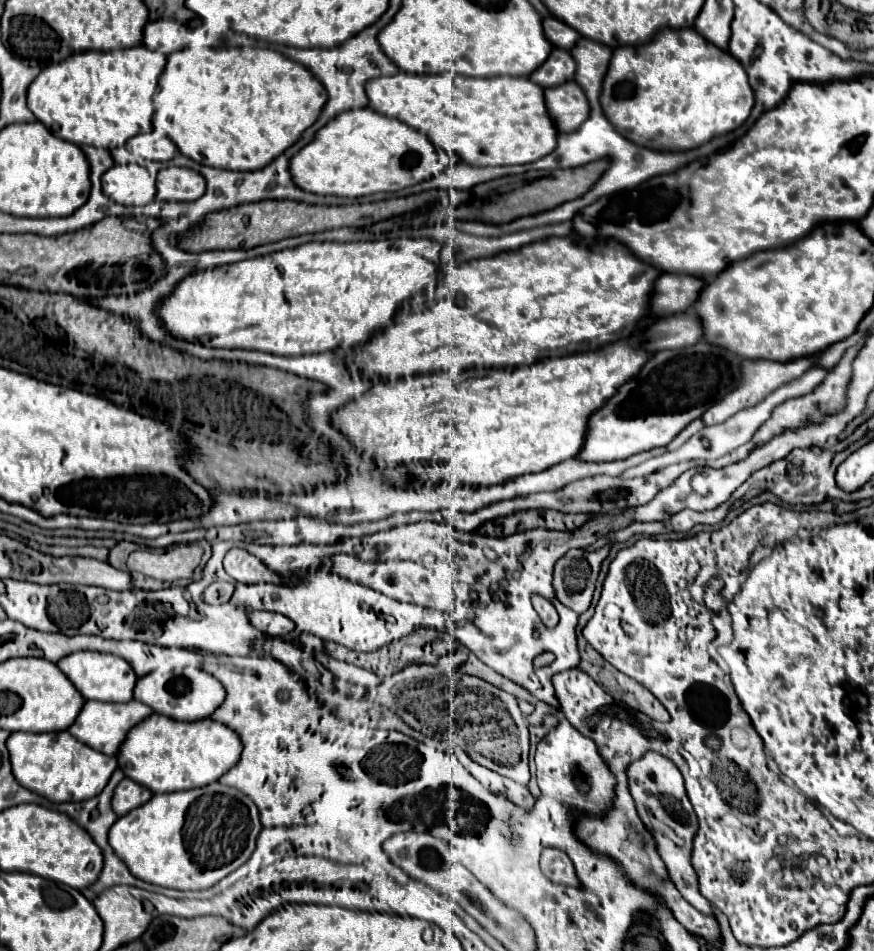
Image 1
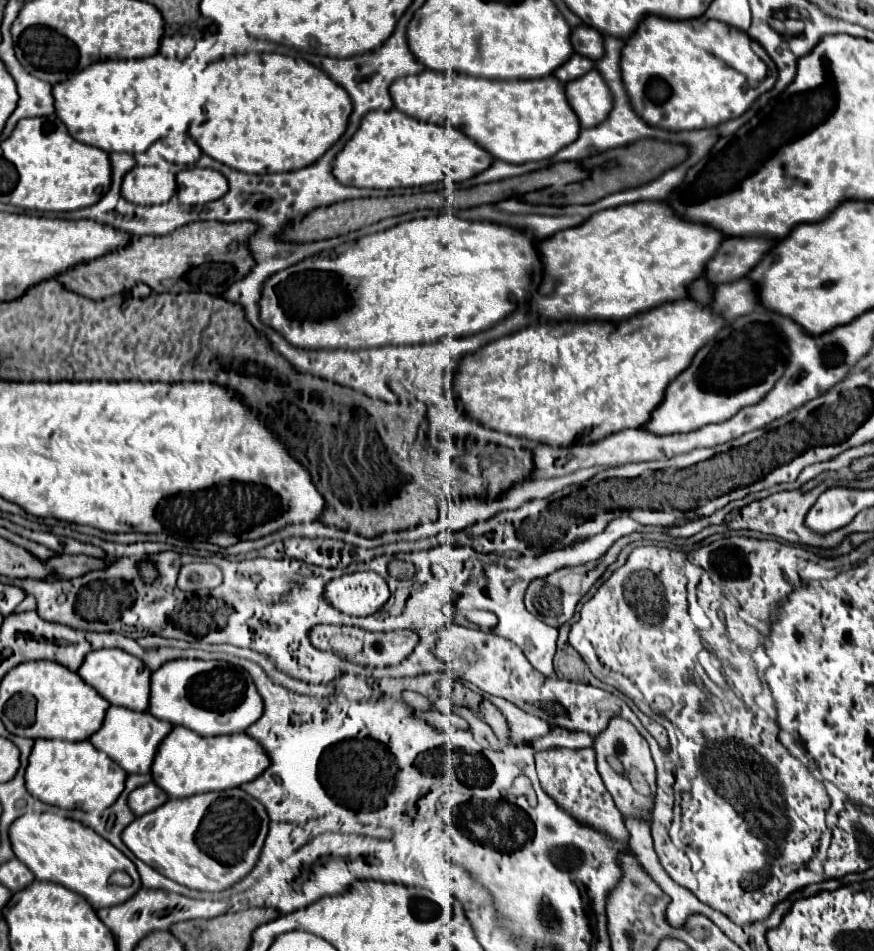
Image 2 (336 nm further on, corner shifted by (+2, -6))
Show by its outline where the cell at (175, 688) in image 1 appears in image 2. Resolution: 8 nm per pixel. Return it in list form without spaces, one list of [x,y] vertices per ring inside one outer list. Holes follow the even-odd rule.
[[[172,660],[152,674],[148,712],[174,726],[194,730],[200,736],[220,736],[244,732],[262,716],[264,702],[254,678],[244,668],[234,668],[222,660]]]

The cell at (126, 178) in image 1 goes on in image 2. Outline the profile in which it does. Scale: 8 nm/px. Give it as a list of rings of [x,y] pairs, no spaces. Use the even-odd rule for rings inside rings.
[[[136,166],[122,182],[122,196],[134,204],[164,204],[176,194],[176,174],[158,166]]]

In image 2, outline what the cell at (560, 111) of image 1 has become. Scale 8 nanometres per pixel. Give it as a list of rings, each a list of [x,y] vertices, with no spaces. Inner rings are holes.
[[[596,68],[580,80],[566,84],[566,96],[570,106],[578,114],[582,128],[600,124],[612,110],[612,92]]]

